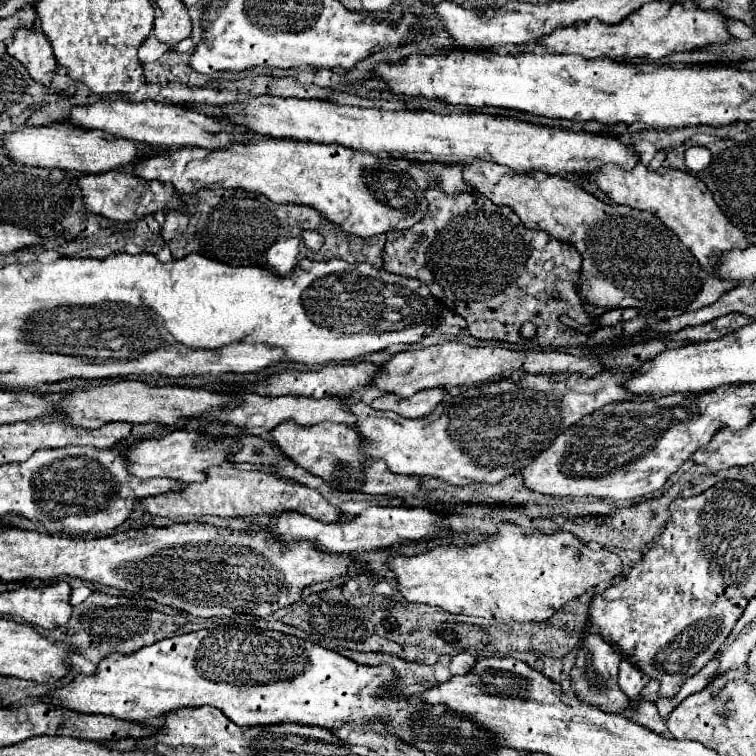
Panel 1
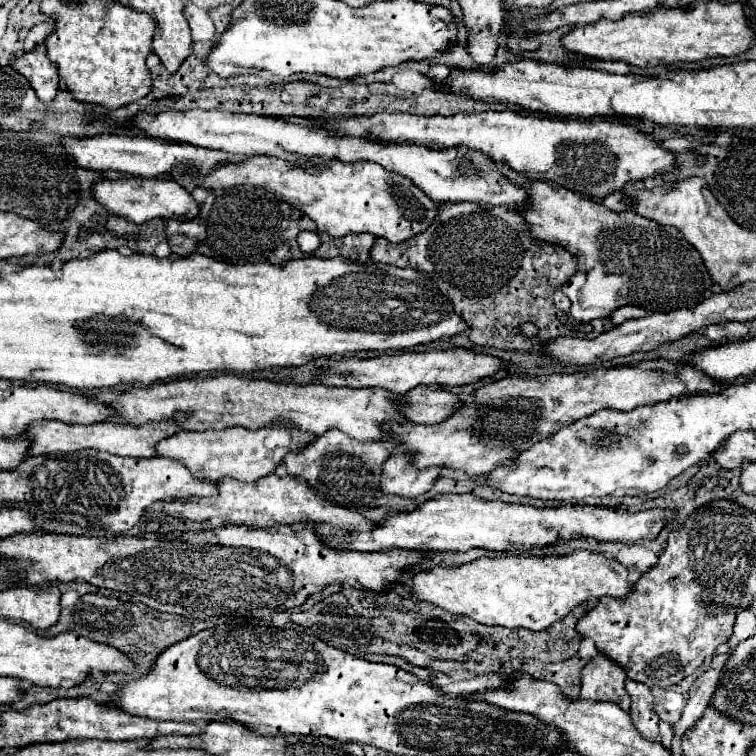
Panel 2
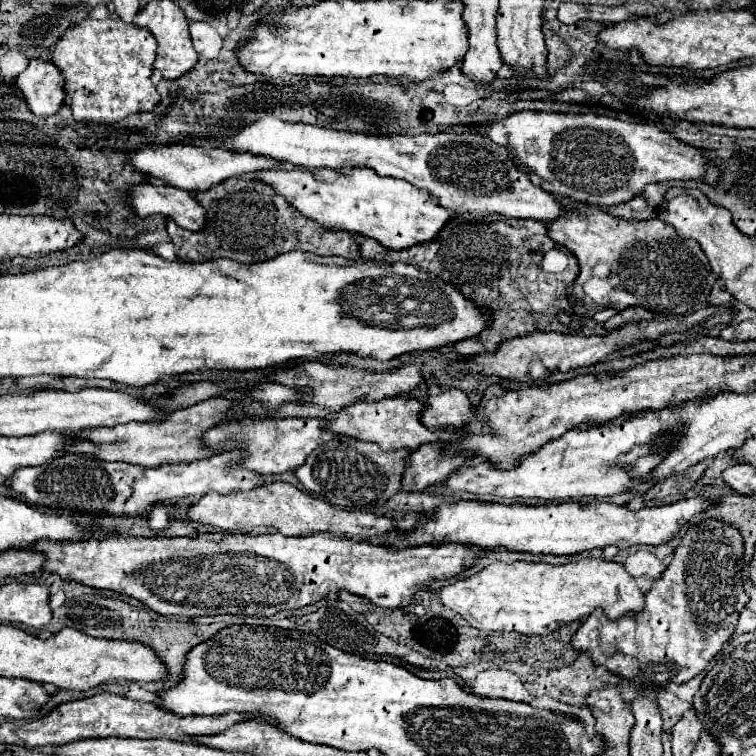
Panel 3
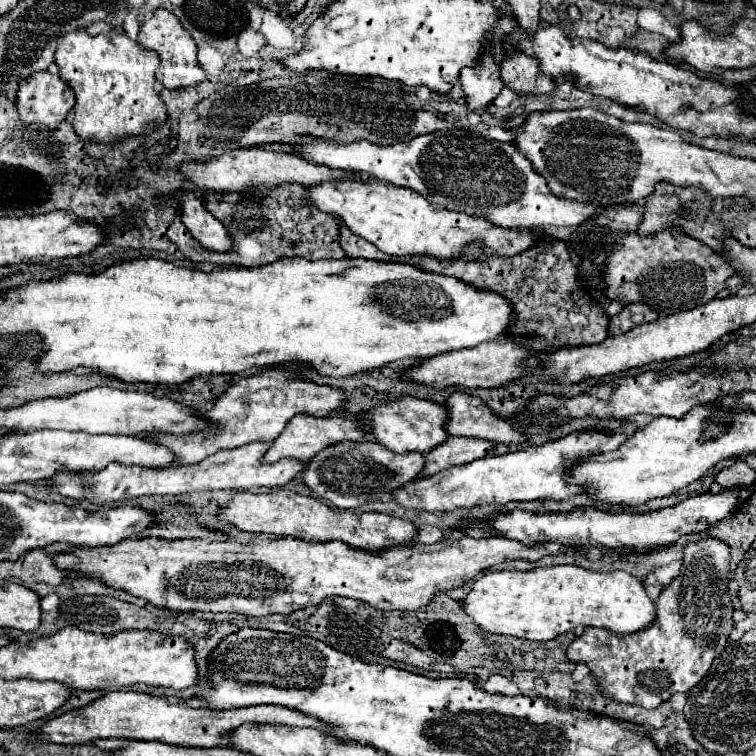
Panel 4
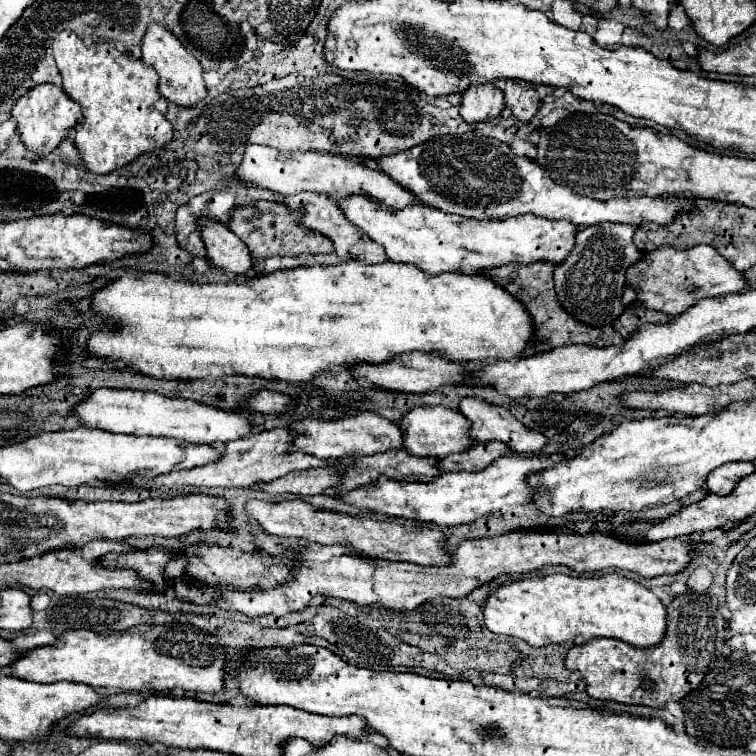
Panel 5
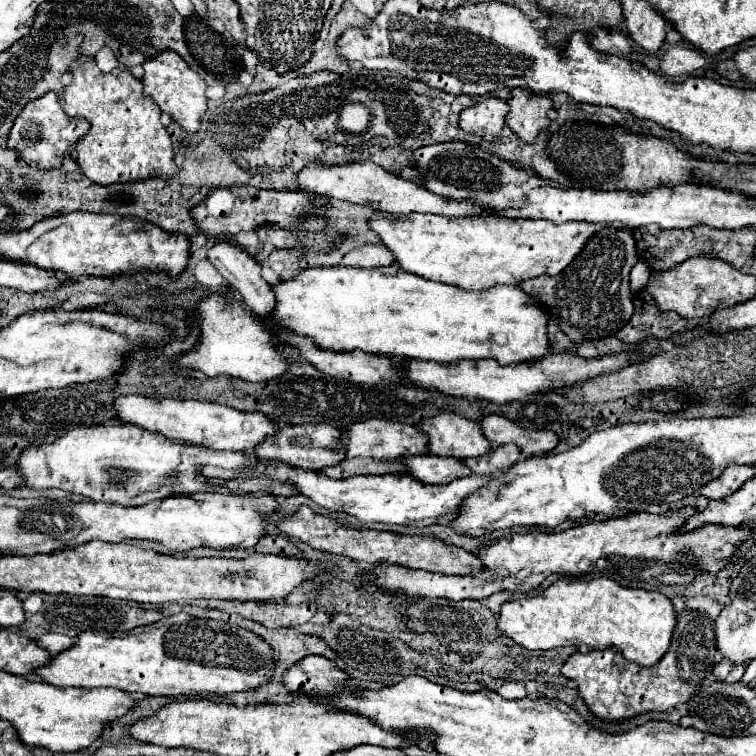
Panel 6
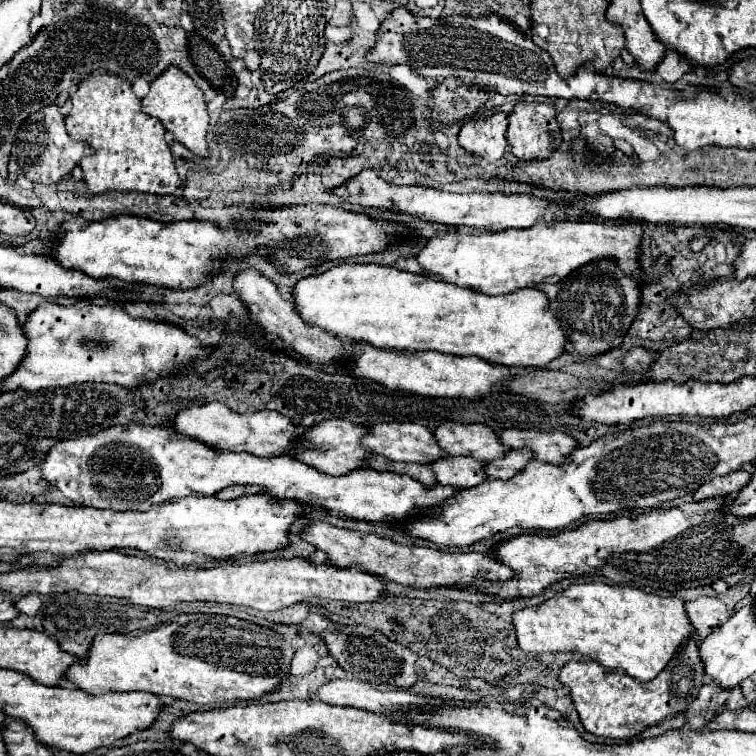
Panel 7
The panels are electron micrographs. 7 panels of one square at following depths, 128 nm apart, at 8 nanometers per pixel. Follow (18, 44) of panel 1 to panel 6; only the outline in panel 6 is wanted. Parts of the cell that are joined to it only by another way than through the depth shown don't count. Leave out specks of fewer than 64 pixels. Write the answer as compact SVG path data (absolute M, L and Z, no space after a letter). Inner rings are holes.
M50 92L48 96L42 96L30 104L26 104L26 108L20 112L20 116L16 118L12 130L10 130L10 140L8 140L8 148L16 152L18 160L26 162L28 166L36 168L36 170L52 170L52 168L60 168L62 160L72 152L72 148L76 146L76 142L88 132L88 122L86 120L68 120L66 112L62 110L58 96L54 92Z

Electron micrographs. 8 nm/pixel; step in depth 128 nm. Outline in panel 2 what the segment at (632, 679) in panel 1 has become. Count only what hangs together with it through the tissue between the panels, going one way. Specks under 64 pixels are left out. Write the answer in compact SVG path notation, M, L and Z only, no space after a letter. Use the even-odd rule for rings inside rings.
M626 680L626 690L632 698L630 716L632 716L632 722L636 724L638 732L648 740L650 738L658 740L658 722L660 722L660 718L654 710L654 698L650 694L650 688L646 684Z

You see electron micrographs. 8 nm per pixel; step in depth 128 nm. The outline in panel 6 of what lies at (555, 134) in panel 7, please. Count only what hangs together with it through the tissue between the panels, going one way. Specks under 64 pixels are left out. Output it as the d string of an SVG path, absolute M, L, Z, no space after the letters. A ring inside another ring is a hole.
M514 88L508 106L510 106L510 112L506 116L508 128L528 144L532 144L538 138L538 134L550 124L548 110L552 108L552 100L548 96L532 94L524 88Z

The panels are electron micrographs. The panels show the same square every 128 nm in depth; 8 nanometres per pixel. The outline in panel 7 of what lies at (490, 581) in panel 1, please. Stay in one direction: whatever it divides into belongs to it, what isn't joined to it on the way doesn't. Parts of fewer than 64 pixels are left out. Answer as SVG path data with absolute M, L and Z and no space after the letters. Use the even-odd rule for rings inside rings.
M604 582L570 586L540 606L516 612L512 618L518 646L524 652L580 652L604 668L626 672L638 682L654 680L684 642L696 634L682 598L646 594L638 588L608 586Z

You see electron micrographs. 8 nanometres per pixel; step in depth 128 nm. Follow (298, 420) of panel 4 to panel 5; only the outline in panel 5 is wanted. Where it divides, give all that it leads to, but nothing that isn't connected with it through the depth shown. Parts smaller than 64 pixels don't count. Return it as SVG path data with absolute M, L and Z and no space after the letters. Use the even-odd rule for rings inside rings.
M362 412L358 416L346 416L340 420L302 420L290 424L290 430L294 432L296 450L326 460L338 460L342 456L352 456L352 454L370 456L388 450L400 450L404 442L404 430L400 428L400 424L384 420L372 412Z

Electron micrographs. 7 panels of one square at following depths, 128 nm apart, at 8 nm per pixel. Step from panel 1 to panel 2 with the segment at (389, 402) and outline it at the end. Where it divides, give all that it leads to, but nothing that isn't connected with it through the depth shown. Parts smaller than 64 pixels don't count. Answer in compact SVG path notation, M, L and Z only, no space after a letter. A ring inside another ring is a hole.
M432 386L412 388L404 400L408 406L402 408L402 414L416 424L440 424L460 408L460 398L456 394Z

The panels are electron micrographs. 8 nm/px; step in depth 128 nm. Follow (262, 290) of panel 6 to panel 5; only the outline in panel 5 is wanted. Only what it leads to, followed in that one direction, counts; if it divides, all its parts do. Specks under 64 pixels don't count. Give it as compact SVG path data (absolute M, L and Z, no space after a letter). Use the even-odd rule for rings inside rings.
M204 224L202 240L206 244L210 264L224 272L244 276L254 266L248 246L240 242L230 228L224 228L222 224Z

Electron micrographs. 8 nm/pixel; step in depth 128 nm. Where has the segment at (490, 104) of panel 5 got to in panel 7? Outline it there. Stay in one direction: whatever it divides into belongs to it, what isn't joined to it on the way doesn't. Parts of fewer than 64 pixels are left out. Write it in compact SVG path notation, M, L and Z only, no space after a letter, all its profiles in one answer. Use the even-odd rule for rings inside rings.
M498 112L482 120L466 122L458 134L458 144L470 154L486 158L488 162L496 162L506 152L506 128L508 120L506 114Z

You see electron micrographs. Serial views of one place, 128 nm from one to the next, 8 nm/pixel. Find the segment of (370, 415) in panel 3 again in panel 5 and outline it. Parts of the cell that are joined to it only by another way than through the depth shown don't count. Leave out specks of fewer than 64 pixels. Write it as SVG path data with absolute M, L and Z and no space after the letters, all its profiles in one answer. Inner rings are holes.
M436 406L436 408L414 408L406 414L404 422L400 422L404 428L404 448L414 456L432 456L432 458L446 458L452 452L466 452L474 446L474 440L470 438L470 422L456 410Z

